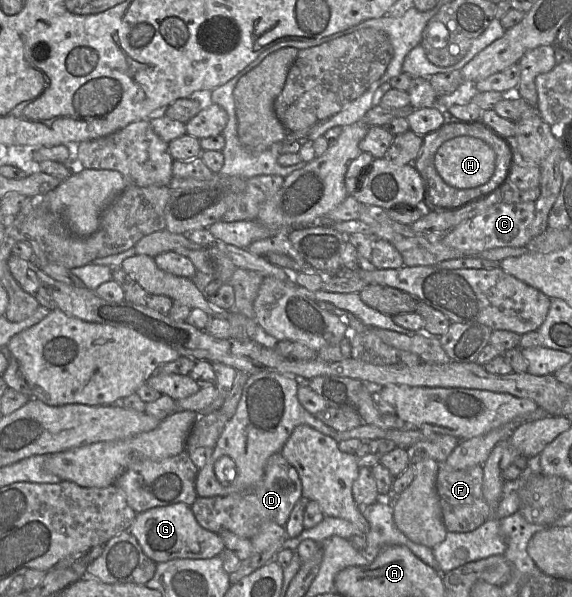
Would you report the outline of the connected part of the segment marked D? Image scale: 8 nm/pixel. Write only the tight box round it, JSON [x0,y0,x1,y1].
[190,452,302,539]

